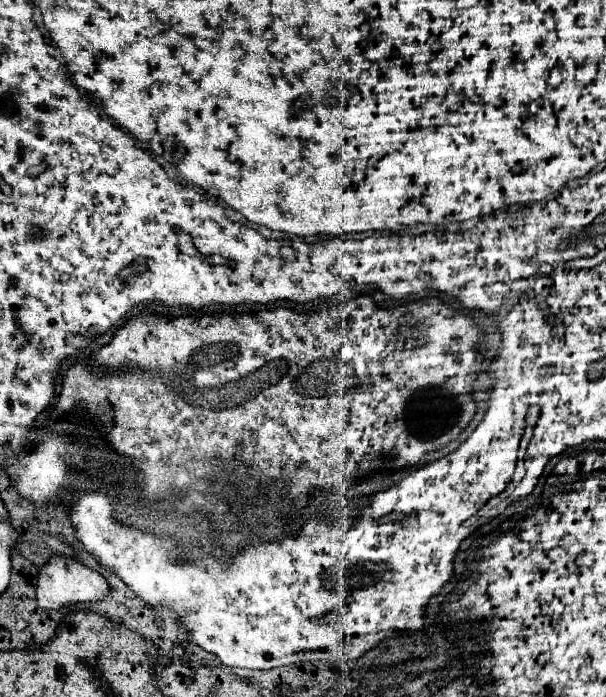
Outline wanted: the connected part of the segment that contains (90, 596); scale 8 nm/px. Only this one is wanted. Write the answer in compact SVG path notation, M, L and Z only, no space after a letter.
M51 556L49 562L39 570L37 602L45 610L59 610L75 602L101 602L109 594L109 588L111 588L109 582L101 574L83 566L81 562L61 558L61 556Z

